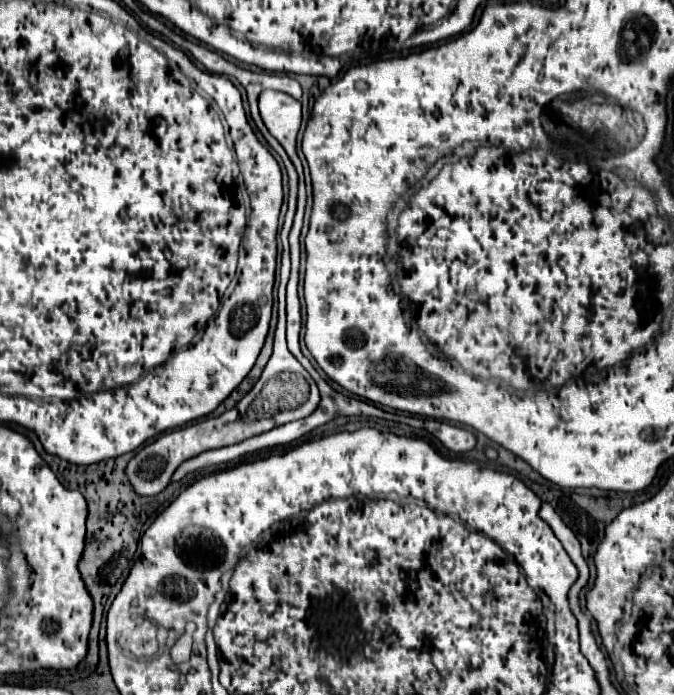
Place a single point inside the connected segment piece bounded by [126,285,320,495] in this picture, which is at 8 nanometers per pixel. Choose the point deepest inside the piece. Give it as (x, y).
(288, 383)

